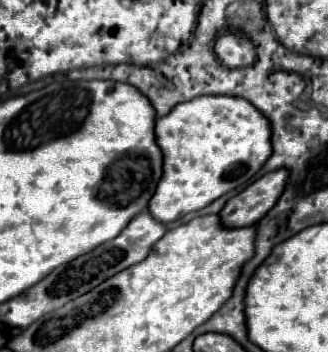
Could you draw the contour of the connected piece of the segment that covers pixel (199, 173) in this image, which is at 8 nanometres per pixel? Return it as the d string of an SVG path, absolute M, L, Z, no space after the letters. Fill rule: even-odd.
M198 95L190 101L176 105L166 117L156 121L156 141L164 153L164 175L158 183L154 199L150 201L150 213L162 223L176 221L178 217L200 211L224 193L248 183L262 169L272 153L272 129L268 117L260 113L250 101L232 95Z

